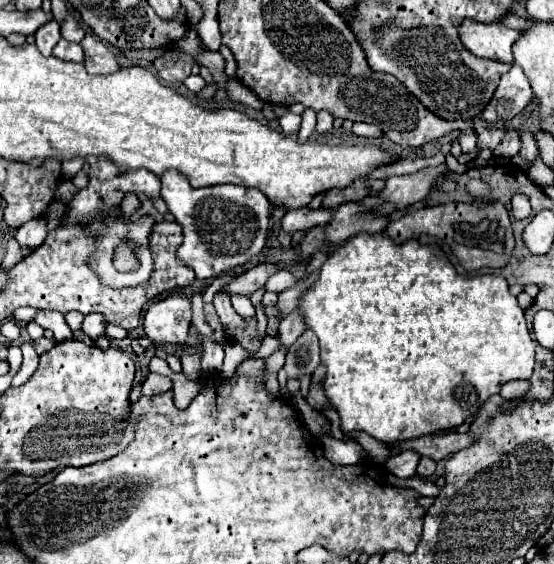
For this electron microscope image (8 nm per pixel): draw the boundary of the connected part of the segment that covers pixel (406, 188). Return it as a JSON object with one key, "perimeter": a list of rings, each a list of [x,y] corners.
{"perimeter":[[[436,167],[436,169],[422,169],[412,175],[402,175],[402,177],[388,177],[384,189],[378,193],[378,197],[386,203],[398,205],[396,209],[404,213],[410,205],[422,201],[432,183],[442,175],[448,173],[448,167]]]}

